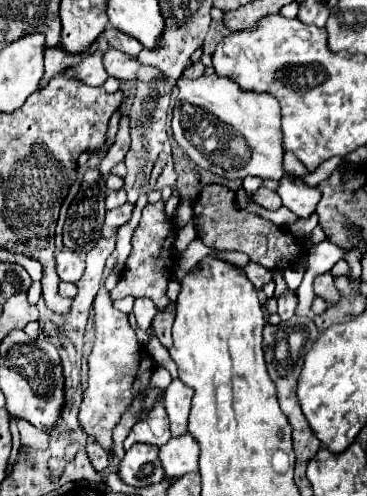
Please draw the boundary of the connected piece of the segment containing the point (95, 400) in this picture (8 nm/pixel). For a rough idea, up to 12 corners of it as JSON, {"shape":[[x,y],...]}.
{"shape":[[103,286],[79,406],[81,430],[113,448],[135,398],[161,398],[155,360]]}

